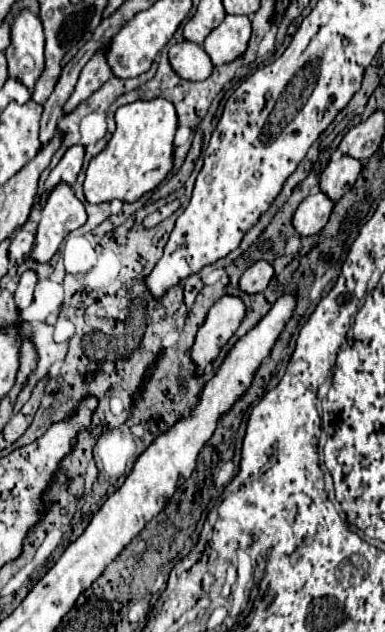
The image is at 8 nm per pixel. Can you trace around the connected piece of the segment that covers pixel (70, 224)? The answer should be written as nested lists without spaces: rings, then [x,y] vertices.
[[[60,182],[48,194],[40,214],[36,244],[30,256],[38,262],[48,262],[58,252],[62,240],[86,222],[86,210],[84,204],[74,196],[72,186]]]

